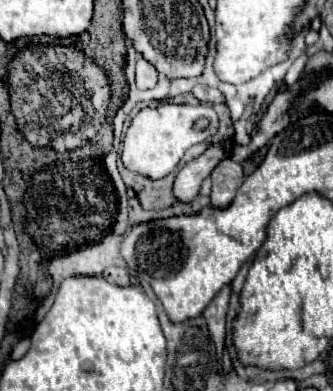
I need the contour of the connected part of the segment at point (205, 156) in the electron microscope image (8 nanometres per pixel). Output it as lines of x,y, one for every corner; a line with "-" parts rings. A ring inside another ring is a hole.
209,145
209,149
201,153
201,157
195,157
193,161
189,161
175,177
175,185
173,185
175,197
179,201
193,201
199,193
201,181
209,177
215,165
225,157
229,157
229,153
225,153
221,145

